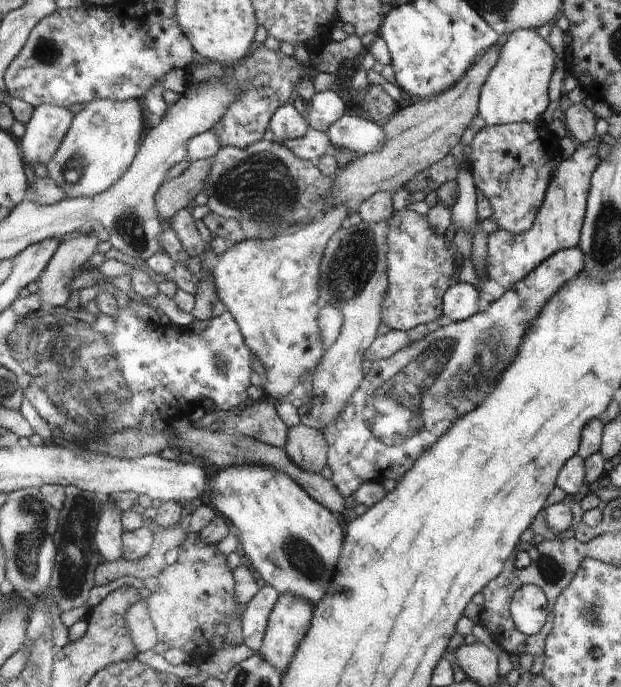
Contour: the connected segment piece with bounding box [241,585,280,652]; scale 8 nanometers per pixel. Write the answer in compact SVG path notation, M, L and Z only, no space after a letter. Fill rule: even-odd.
M266 585L260 589L252 600L243 608L241 625L243 643L258 652L268 630L269 616L272 614L280 593L273 586Z

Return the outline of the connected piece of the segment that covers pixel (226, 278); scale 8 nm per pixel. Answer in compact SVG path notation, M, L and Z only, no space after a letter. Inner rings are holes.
M345 205L326 210L310 224L278 234L269 239L248 239L230 245L222 257L213 257L210 272L219 299L231 312L244 334L245 343L264 366L266 377L262 387L274 403L292 392L292 389L317 372L328 350L323 345L319 327L319 266L326 242L342 227L348 218Z

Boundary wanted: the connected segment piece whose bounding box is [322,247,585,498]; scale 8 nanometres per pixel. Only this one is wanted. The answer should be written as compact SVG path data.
M578 247L557 251L532 274L491 302L487 310L475 312L463 321L446 321L424 338L401 348L396 355L373 360L358 392L347 403L337 421L322 430L329 443L328 466L334 474L331 481L340 494L344 498L348 497L359 484L366 481L382 483L386 478L402 480L413 468L413 464L433 447L459 418L478 408L478 404L486 400L486 396L496 388L502 374L516 358L527 333L549 301L583 272L584 255Z

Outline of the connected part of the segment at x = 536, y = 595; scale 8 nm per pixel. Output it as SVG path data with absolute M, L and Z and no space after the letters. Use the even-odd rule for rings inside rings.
M525 585L513 596L513 623L526 636L535 635L542 630L548 618L546 595L536 585Z

